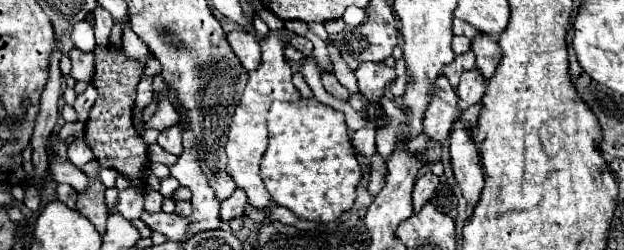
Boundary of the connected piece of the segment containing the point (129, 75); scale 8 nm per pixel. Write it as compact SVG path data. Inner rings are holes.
M95 49L95 75L93 85L97 87L97 101L89 113L87 129L85 129L85 143L93 149L95 159L105 165L113 167L119 173L127 175L135 183L141 183L143 169L147 165L147 145L133 129L133 101L135 101L135 87L141 79L141 71L137 69L135 61L125 57L123 51Z

